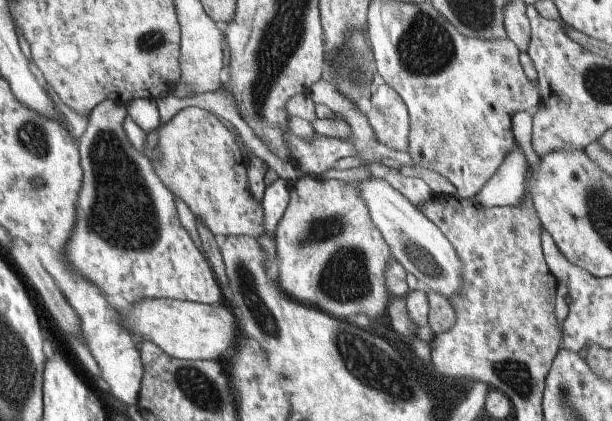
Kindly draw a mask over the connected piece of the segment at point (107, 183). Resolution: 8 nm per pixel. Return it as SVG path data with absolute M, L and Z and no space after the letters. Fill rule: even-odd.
M102 100L91 109L85 131L77 139L81 188L75 202L75 228L71 230L67 246L63 246L63 258L67 258L67 264L81 278L97 286L112 301L130 305L141 298L166 298L215 305L222 296L220 285L188 232L181 226L173 196L157 178L151 160L129 144L123 132L125 116L125 105Z

